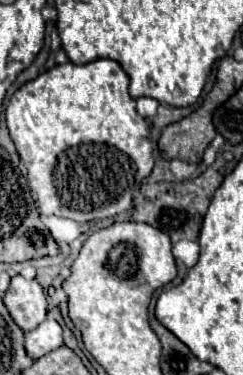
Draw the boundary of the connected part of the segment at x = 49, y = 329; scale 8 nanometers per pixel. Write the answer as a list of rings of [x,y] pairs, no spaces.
[[[47,318],[35,330],[25,334],[25,350],[31,358],[41,358],[63,344],[63,330],[57,320]]]

